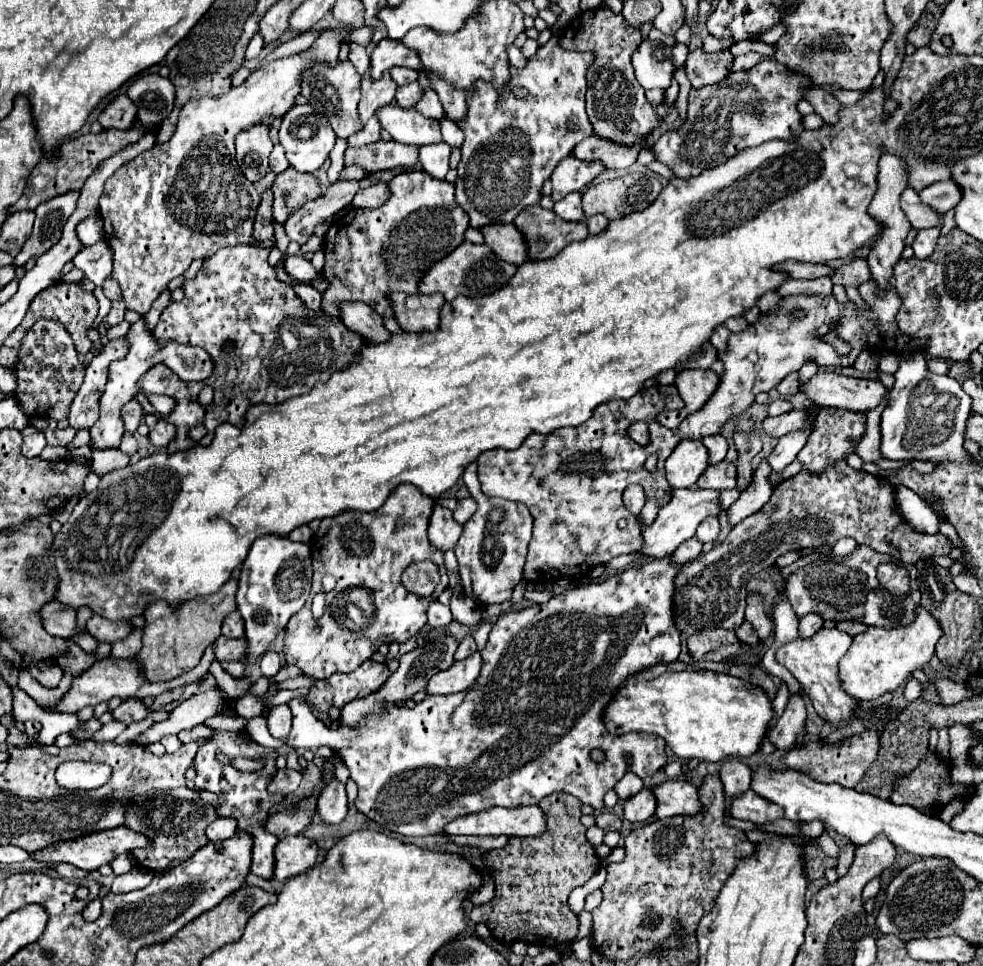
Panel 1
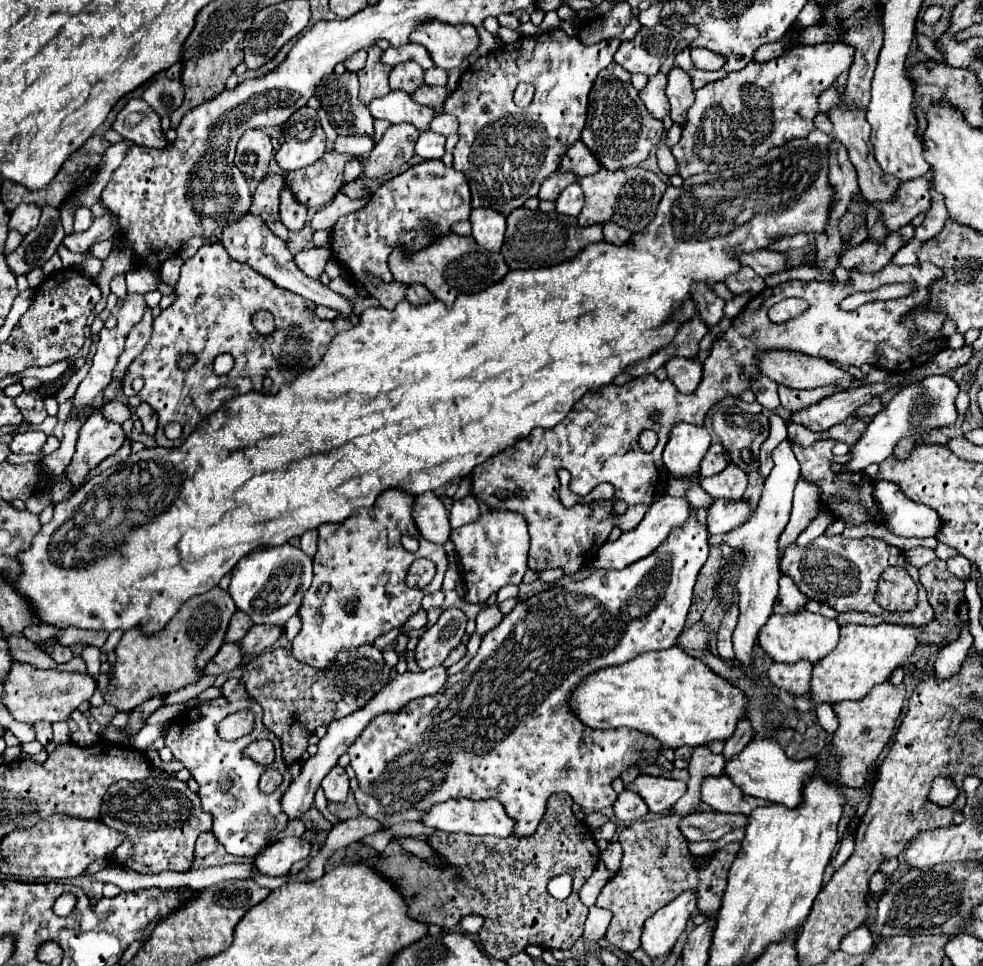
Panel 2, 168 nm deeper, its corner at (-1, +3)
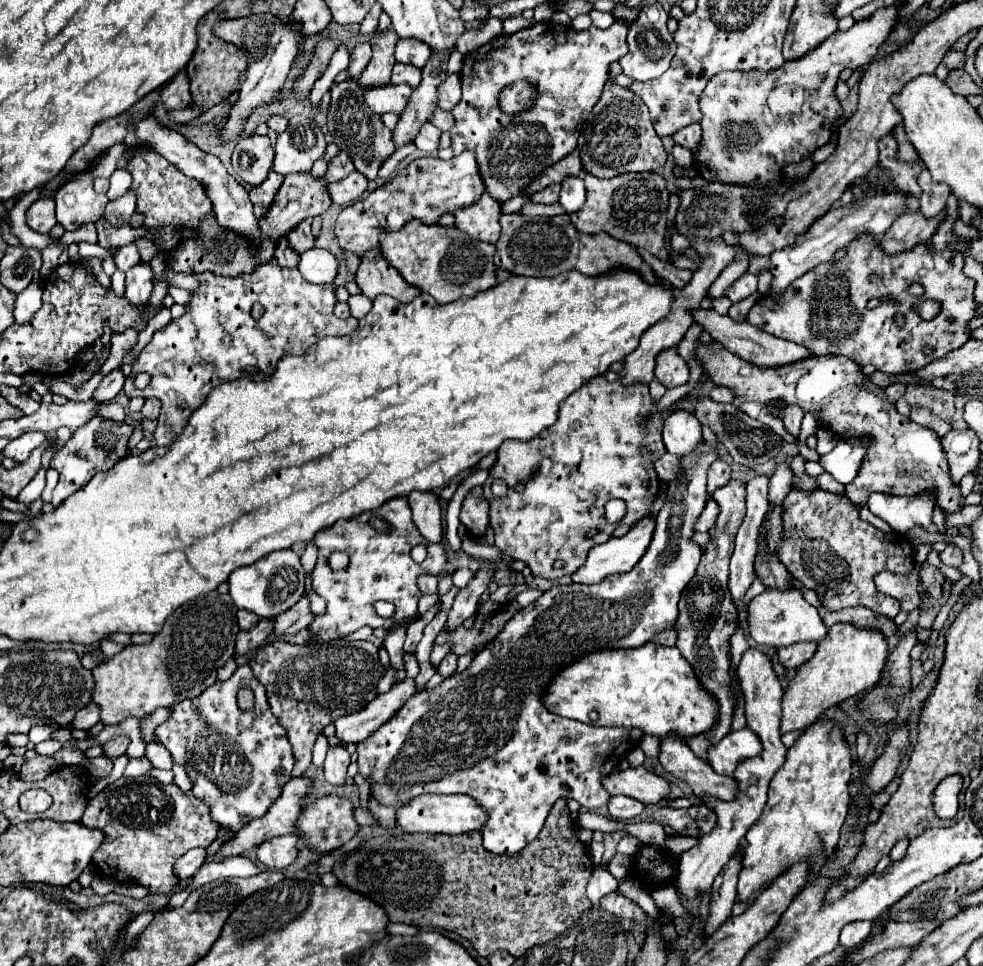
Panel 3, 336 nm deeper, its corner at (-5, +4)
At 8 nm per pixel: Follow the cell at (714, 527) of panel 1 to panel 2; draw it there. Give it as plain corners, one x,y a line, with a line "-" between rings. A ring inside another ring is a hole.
693,480
693,486
687,492
687,500
693,504
693,508
705,508
705,510
709,510
709,506
713,504
713,498
697,486
697,480

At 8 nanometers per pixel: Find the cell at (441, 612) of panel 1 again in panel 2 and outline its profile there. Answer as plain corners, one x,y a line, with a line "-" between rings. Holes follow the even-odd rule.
439,590
435,594
427,594
423,598
423,608
425,610
431,610
431,608
443,608
443,602
445,602
445,594

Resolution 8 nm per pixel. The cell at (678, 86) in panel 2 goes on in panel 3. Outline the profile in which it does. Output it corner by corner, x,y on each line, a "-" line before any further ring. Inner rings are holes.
699,123
689,125
687,129
681,129
679,133
675,133
673,141
677,145
689,149
691,153
697,153
699,151
699,145
701,145
701,127
699,127

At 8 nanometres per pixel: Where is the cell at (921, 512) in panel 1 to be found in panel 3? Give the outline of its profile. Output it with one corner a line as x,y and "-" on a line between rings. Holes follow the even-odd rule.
871,493
867,499
869,511
889,523
895,531
907,533
913,527
929,527
935,505
935,493
919,493
913,497
899,497
887,493

